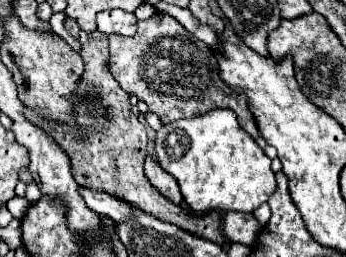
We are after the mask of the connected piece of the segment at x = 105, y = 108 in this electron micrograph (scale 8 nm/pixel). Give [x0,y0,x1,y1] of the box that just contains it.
[24,17,206,237]

